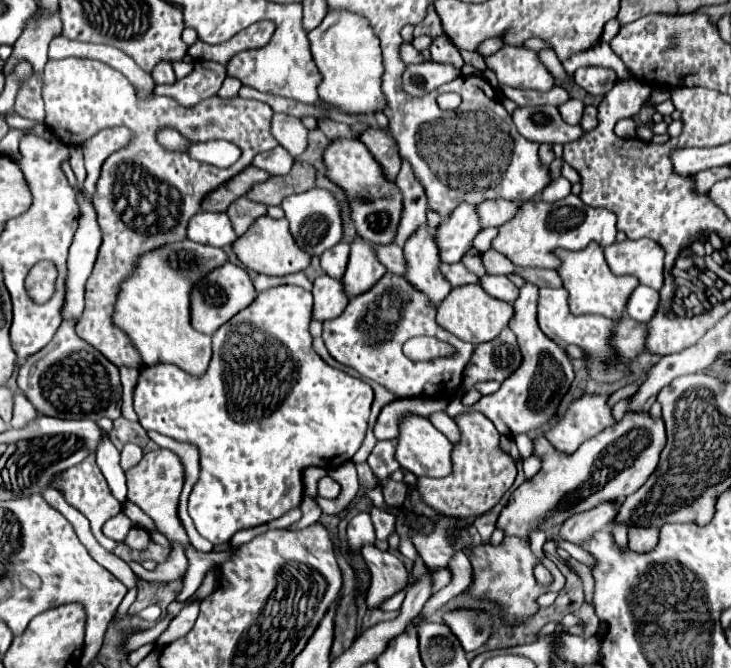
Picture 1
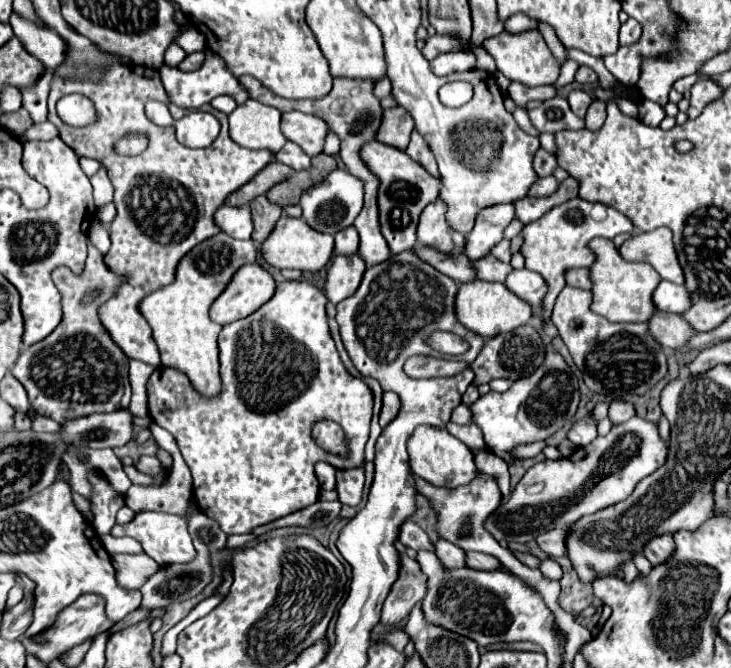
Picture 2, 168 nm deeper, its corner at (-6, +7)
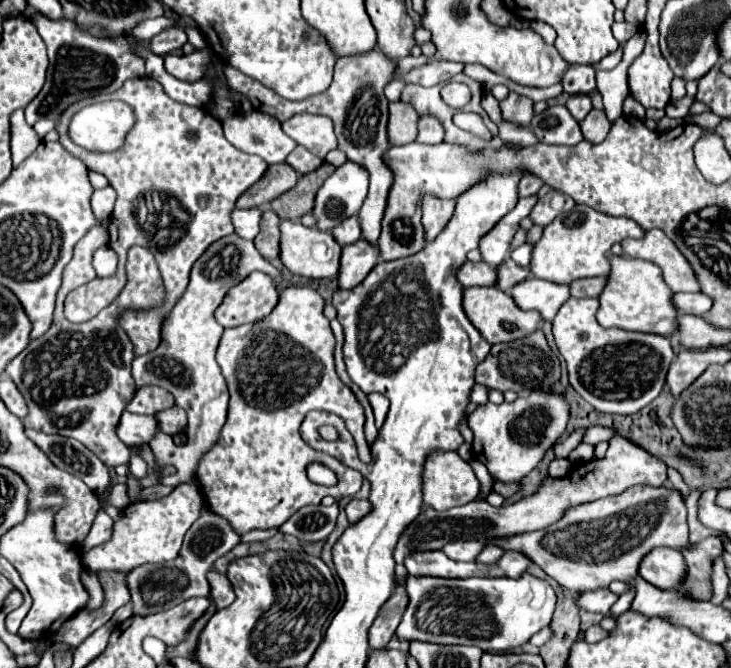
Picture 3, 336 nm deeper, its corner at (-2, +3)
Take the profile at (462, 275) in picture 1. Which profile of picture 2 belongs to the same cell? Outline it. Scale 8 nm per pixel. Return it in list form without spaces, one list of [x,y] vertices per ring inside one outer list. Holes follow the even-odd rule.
[[[483,256],[483,260],[479,262],[475,260],[473,264],[475,264],[477,278],[489,280],[489,282],[505,282],[505,276],[513,270],[509,264],[503,264],[493,256]]]

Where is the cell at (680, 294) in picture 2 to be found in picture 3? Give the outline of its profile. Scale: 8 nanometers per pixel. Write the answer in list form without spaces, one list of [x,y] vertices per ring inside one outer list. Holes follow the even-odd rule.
[[[673,294],[673,304],[679,308],[683,314],[693,314],[693,316],[703,316],[705,312],[711,310],[713,300],[707,294]]]

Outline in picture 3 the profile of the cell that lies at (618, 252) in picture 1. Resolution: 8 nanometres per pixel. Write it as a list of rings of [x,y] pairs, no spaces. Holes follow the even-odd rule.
[[[649,230],[641,240],[623,240],[621,242],[625,256],[641,258],[657,264],[663,270],[665,282],[673,292],[699,292],[699,280],[679,252],[679,248],[665,236],[663,230]]]

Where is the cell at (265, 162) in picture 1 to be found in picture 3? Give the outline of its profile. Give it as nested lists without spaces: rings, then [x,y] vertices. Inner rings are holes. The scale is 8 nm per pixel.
[[[297,146],[289,156],[287,156],[287,162],[299,172],[299,174],[307,174],[315,168],[319,168],[323,164],[321,158],[317,158],[315,154],[311,154],[307,148],[303,146]]]

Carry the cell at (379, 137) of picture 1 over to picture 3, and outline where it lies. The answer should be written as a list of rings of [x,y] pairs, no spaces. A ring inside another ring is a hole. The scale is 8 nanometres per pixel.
[[[391,102],[389,104],[389,140],[393,146],[403,146],[415,142],[417,138],[417,122],[419,114],[411,104]]]

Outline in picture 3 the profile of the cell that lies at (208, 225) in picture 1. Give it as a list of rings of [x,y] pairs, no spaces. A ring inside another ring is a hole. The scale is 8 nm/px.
[[[247,208],[247,210],[233,210],[231,220],[235,226],[235,232],[245,238],[253,240],[259,234],[259,222],[261,222],[261,210],[259,208]]]

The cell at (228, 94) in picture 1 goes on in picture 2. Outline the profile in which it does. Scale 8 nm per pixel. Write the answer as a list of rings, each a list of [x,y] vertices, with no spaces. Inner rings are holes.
[[[217,96],[217,98],[211,102],[211,106],[217,108],[217,110],[221,110],[221,112],[225,112],[225,114],[229,114],[229,112],[233,112],[233,110],[237,108],[233,96]]]

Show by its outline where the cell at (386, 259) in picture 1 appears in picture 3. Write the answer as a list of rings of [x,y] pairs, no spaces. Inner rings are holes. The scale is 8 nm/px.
[[[465,262],[459,272],[459,282],[463,288],[471,286],[495,286],[497,284],[497,268],[489,266],[487,262]]]

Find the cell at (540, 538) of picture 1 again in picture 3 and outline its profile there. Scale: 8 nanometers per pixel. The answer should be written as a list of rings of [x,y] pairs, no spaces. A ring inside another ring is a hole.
[[[523,574],[517,580],[511,578],[463,578],[463,580],[445,580],[445,578],[413,578],[405,582],[409,604],[403,612],[403,620],[397,628],[397,638],[411,642],[431,642],[431,644],[467,644],[477,646],[483,652],[507,652],[515,646],[525,644],[533,634],[545,628],[552,620],[557,597],[553,588],[531,574]]]

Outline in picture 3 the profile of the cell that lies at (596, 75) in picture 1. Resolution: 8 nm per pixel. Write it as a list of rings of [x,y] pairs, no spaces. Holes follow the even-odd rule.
[[[571,64],[561,76],[561,86],[567,94],[589,94],[591,90],[595,90],[595,68]]]

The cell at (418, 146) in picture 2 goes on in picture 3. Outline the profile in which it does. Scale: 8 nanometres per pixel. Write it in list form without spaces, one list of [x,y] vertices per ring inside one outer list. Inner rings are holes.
[[[421,116],[417,142],[421,142],[421,144],[439,144],[439,142],[443,142],[443,136],[445,136],[443,126],[439,124],[439,120],[435,120],[435,116]]]

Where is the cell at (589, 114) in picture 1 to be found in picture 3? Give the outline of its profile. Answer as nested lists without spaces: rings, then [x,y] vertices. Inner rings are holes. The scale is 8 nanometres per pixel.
[[[593,108],[593,110],[579,122],[579,126],[581,126],[581,132],[583,132],[583,136],[585,136],[587,142],[599,144],[599,142],[603,142],[603,140],[607,138],[607,132],[609,132],[609,128],[611,128],[611,122],[607,120],[607,116],[605,116],[603,110],[595,110],[595,108]]]

